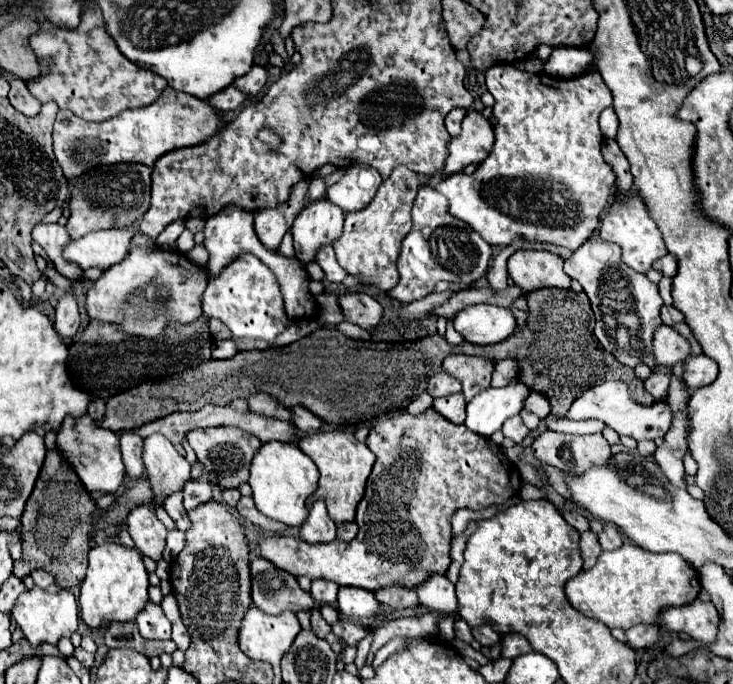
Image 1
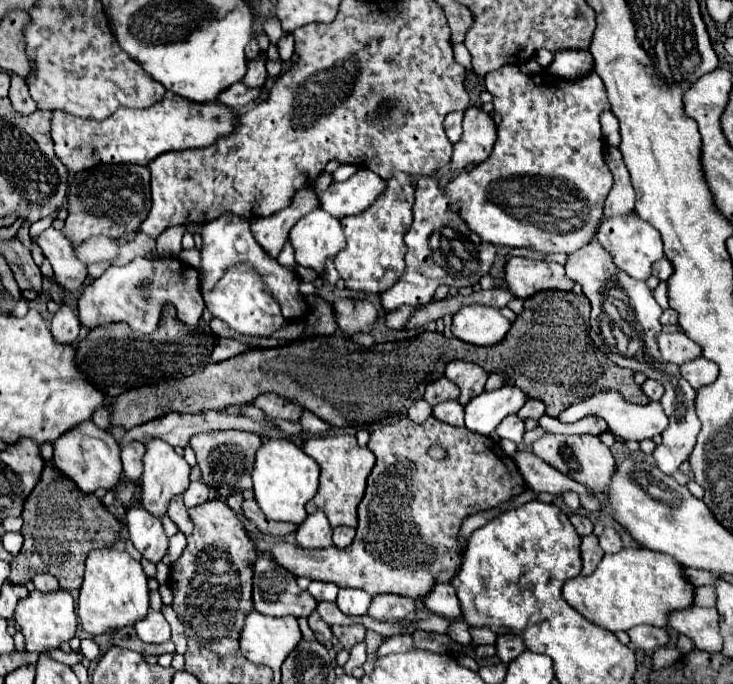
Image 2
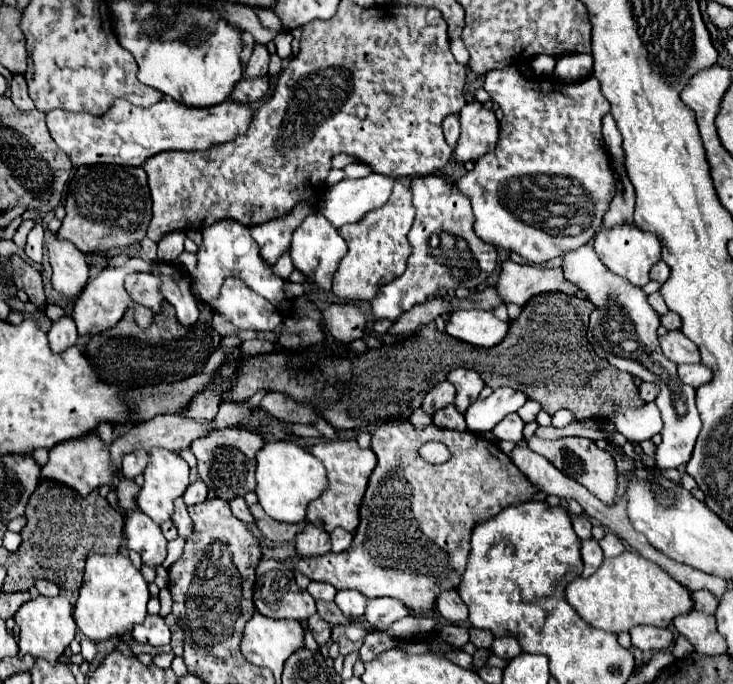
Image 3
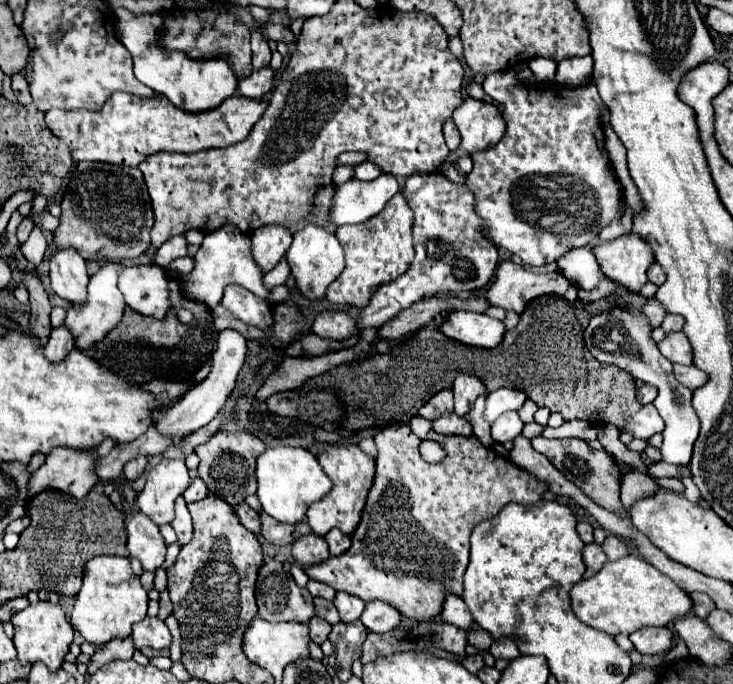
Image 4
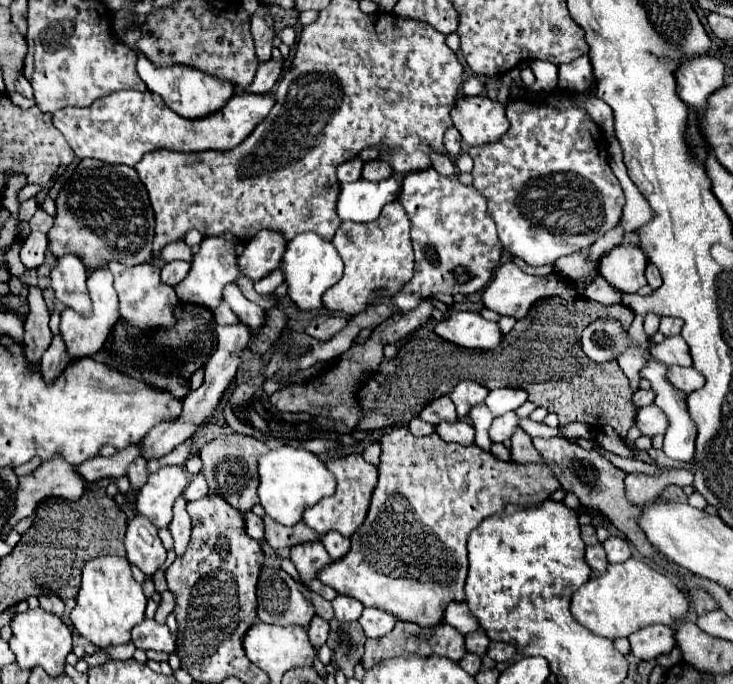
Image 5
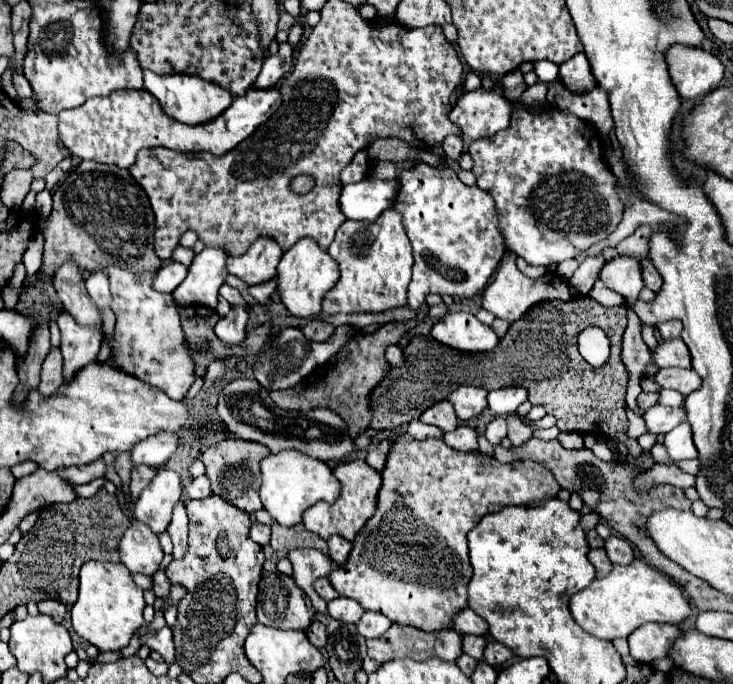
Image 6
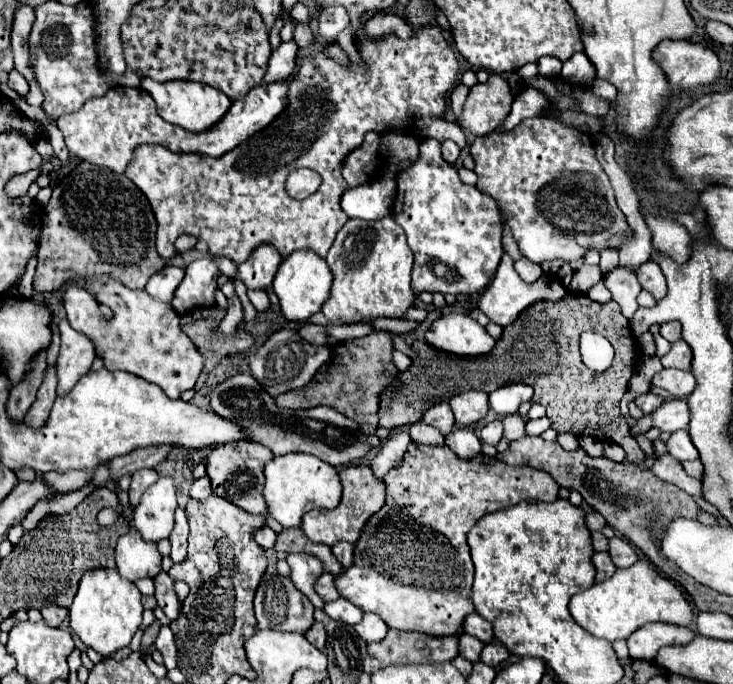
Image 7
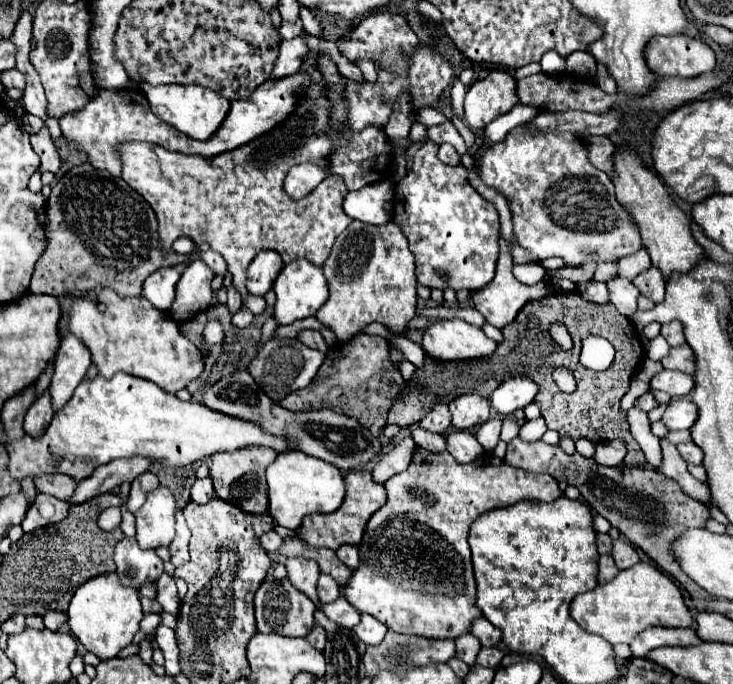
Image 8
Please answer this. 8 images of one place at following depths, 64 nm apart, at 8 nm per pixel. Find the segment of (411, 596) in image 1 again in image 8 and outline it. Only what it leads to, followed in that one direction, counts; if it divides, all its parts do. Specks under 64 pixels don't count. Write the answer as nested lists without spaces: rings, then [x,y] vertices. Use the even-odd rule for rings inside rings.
[[[362,614],[362,620],[360,620],[360,624],[354,628],[354,632],[356,632],[356,636],[358,636],[364,644],[376,646],[376,644],[380,644],[380,642],[384,640],[388,628],[386,628],[380,620],[376,620],[374,616]]]

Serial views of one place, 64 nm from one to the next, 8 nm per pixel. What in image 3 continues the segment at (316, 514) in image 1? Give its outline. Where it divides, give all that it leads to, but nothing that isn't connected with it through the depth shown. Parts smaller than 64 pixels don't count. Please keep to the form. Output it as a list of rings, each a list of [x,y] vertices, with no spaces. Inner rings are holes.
[[[306,522],[306,528],[296,534],[296,552],[300,556],[318,556],[330,552],[330,534],[324,530],[322,522]]]

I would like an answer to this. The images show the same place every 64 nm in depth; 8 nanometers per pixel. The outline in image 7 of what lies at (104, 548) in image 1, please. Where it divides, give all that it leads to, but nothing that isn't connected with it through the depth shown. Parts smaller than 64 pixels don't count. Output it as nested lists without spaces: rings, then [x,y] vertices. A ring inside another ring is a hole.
[[[94,568],[94,570],[86,570],[80,578],[78,594],[70,606],[70,626],[86,646],[94,648],[102,656],[108,656],[108,654],[116,652],[118,648],[126,648],[130,644],[134,632],[140,628],[142,610],[144,608],[142,608],[140,590],[130,580],[120,576],[118,568]]]

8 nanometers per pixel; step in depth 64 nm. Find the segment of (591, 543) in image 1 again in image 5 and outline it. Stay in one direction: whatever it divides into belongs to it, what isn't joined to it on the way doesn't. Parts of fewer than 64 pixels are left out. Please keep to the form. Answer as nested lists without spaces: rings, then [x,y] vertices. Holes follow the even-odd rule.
[[[602,544],[586,548],[586,562],[592,568],[592,574],[602,574],[606,570],[608,560],[606,560],[606,552],[604,552]]]

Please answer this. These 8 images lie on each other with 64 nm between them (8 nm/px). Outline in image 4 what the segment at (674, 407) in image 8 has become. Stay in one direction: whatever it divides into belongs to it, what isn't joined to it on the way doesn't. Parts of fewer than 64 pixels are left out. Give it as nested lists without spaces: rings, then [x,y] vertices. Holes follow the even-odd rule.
[[[646,404],[634,416],[630,416],[626,420],[626,424],[624,424],[622,430],[628,432],[628,434],[632,434],[634,438],[648,440],[656,432],[662,432],[664,430],[664,422],[662,422],[656,406],[654,404]]]

